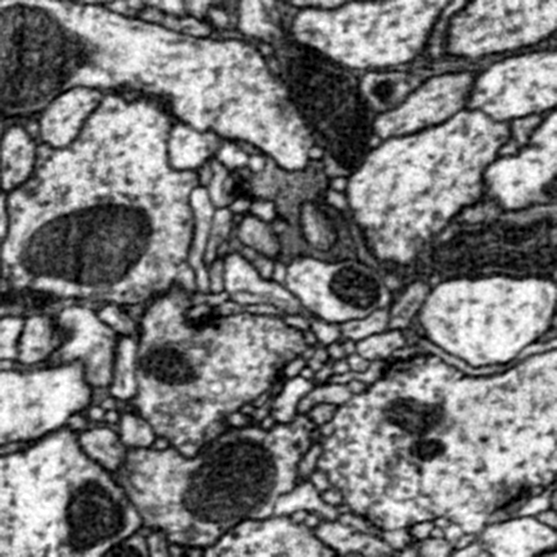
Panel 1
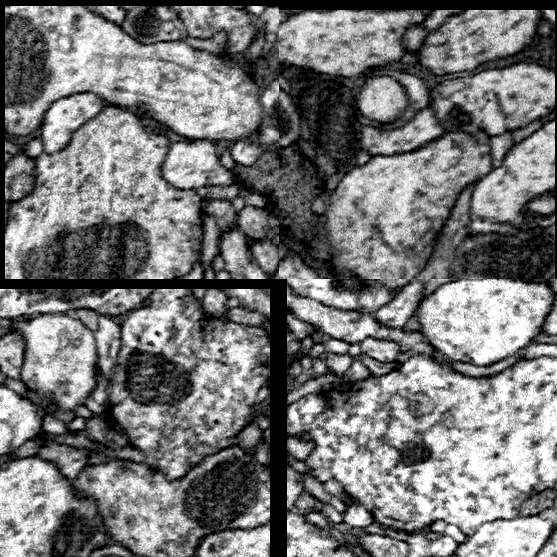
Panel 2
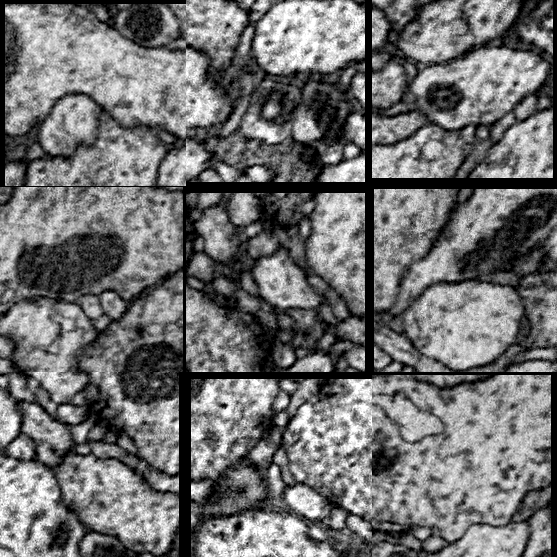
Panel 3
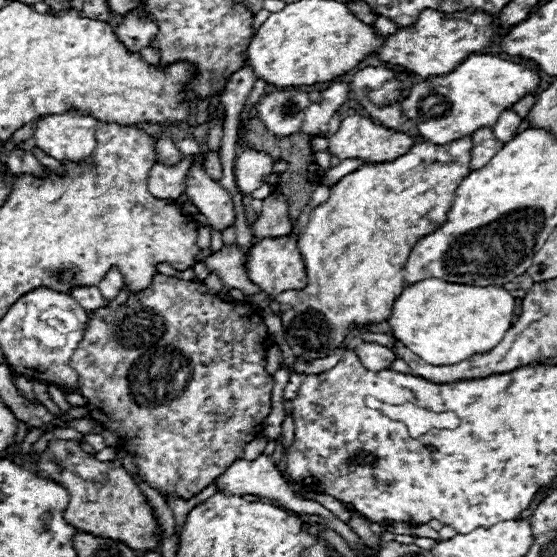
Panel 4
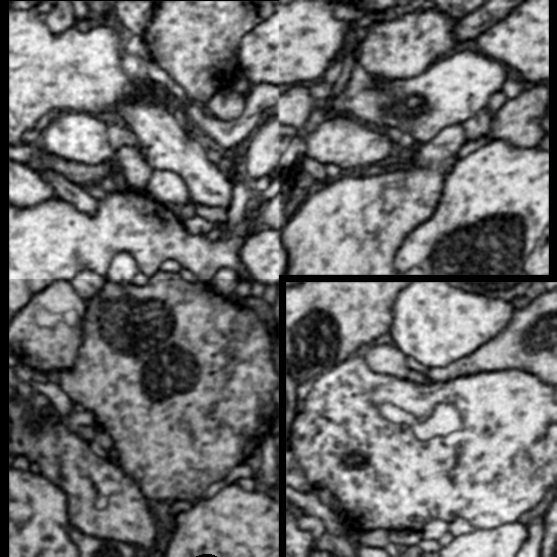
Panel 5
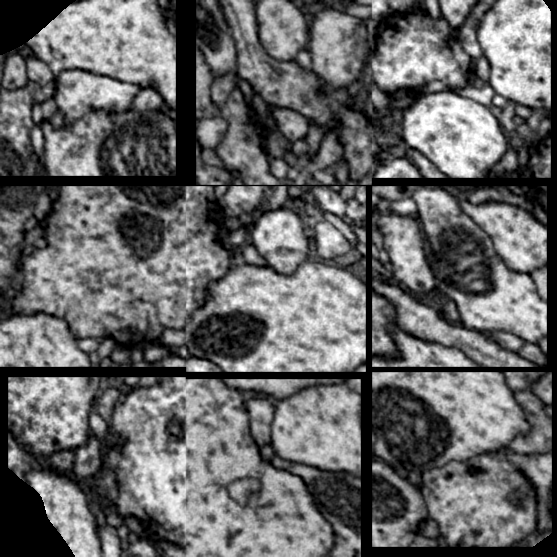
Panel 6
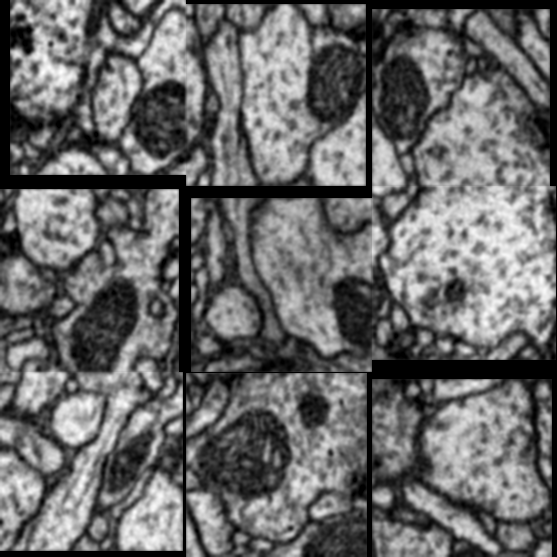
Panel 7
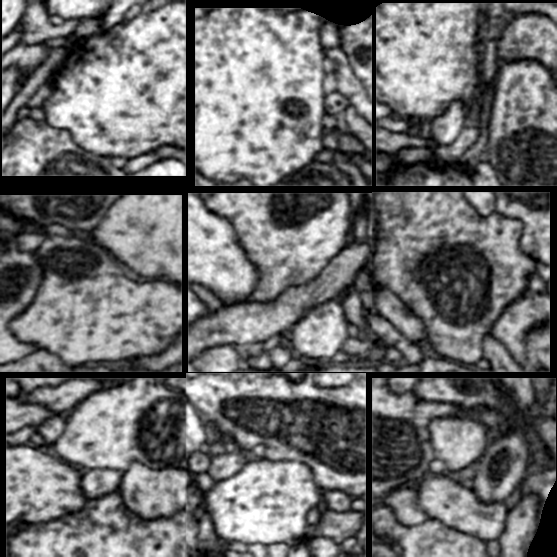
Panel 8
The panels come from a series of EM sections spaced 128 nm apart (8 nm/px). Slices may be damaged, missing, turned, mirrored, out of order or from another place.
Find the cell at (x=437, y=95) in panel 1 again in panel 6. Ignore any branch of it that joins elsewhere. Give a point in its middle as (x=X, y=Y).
(x=402, y=242)

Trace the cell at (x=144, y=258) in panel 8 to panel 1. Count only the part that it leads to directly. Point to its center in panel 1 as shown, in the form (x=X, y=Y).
(x=487, y=322)

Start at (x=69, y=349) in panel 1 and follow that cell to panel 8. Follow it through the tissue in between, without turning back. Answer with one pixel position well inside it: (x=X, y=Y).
(x=535, y=308)

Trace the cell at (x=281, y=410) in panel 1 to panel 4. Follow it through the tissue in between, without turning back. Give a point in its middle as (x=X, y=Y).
(x=517, y=431)

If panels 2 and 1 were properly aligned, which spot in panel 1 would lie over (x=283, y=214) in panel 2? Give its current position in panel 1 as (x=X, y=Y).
(x=285, y=205)

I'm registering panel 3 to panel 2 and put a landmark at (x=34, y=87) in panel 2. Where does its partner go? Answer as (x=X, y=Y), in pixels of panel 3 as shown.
(x=35, y=85)

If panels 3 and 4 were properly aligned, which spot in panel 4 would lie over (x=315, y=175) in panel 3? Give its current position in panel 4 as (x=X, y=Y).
(x=321, y=179)

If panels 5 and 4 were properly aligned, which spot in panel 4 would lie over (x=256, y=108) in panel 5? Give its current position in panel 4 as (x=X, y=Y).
(x=247, y=108)

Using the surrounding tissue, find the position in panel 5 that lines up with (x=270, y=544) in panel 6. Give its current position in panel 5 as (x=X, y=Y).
(x=497, y=431)

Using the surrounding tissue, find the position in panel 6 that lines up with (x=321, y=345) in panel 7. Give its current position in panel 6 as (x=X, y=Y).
(x=206, y=280)

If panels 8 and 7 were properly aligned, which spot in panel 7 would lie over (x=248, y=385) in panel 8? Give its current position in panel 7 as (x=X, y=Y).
(x=172, y=237)

